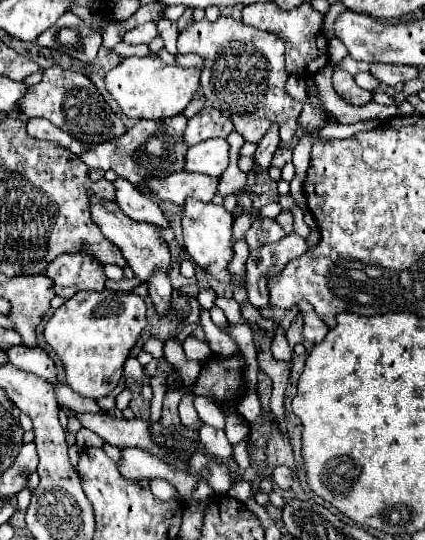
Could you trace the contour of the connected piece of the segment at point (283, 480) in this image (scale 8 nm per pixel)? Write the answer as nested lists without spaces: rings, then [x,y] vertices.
[[[279,465],[279,467],[273,469],[271,479],[273,479],[273,483],[275,483],[277,487],[289,489],[289,485],[291,485],[291,481],[293,481],[293,479],[291,479],[291,469],[285,467],[285,465]]]

